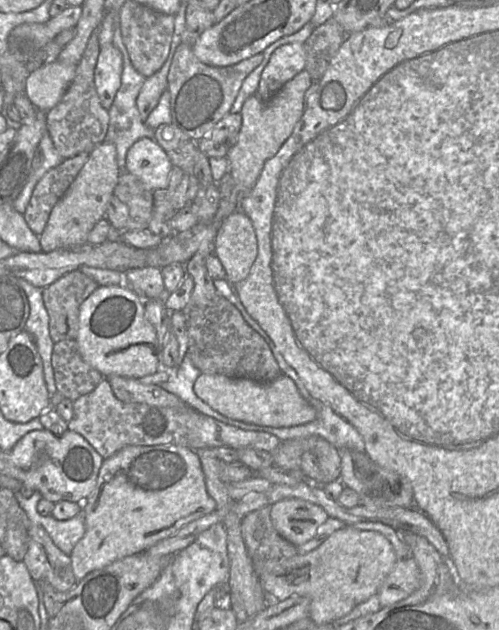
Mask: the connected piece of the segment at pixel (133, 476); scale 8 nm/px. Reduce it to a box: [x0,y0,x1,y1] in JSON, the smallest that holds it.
[70,444,216,582]

